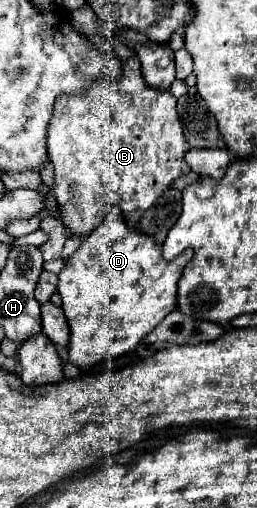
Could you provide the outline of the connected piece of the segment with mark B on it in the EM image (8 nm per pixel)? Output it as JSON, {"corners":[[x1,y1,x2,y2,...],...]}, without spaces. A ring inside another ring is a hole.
{"corners":[[136,60,124,66,120,80,100,80,92,90,82,96,58,96,48,124,46,140,56,174,54,196,58,200,58,218,70,234,80,238,88,236,104,220,108,208,112,206,120,206,126,224,134,228,140,222,142,214,156,202,156,198,178,176,190,172,184,160,184,154,190,146,178,120,176,98,170,92,150,88,142,78]]}

